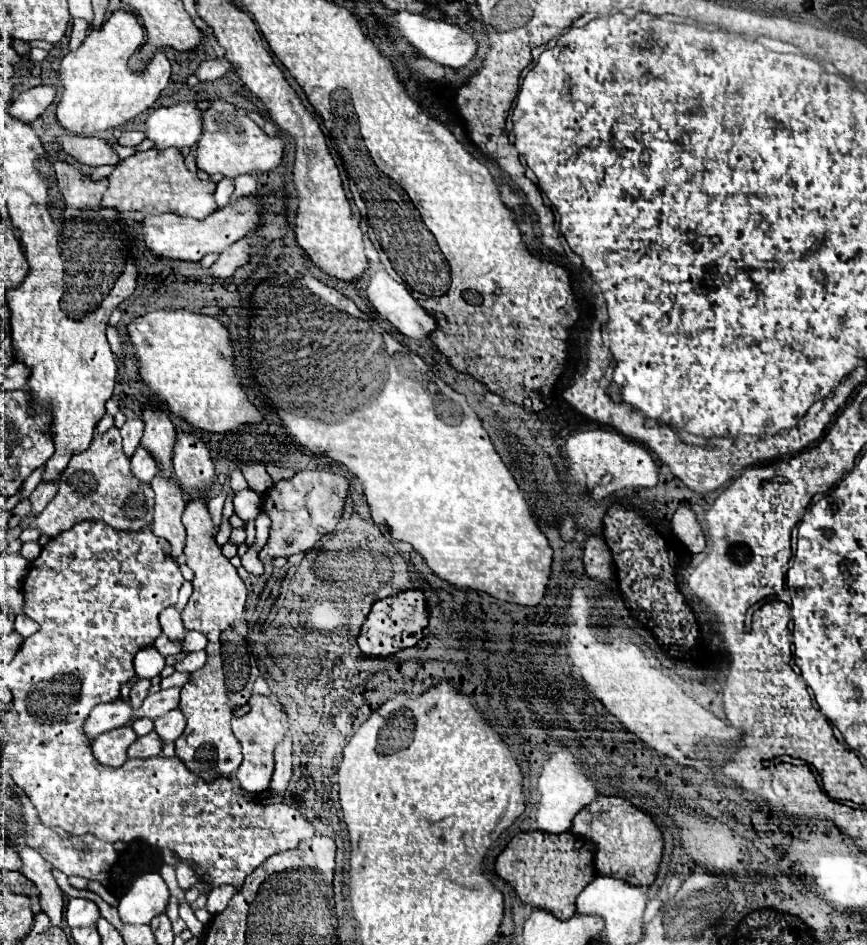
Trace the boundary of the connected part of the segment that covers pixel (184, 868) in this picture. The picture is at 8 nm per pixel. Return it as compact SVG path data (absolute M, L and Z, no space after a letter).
M183 860L177 862L177 882L179 882L181 890L189 890L197 884L197 876L189 862L183 862Z

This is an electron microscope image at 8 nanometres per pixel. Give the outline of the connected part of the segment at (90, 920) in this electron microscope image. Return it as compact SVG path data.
M71 898L67 904L67 924L69 928L79 928L95 924L99 920L99 908L95 902L85 898Z

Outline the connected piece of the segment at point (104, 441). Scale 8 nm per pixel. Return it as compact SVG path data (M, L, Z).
M109 428L105 434L95 436L91 446L75 454L67 468L63 470L63 476L59 480L59 492L47 504L47 508L41 512L39 518L35 518L29 526L39 528L45 536L53 538L63 530L69 530L73 524L83 520L93 522L105 522L115 530L143 530L151 526L153 520L153 490L149 484L143 484L137 480L137 476L131 472L129 456L121 450L121 436L119 428Z

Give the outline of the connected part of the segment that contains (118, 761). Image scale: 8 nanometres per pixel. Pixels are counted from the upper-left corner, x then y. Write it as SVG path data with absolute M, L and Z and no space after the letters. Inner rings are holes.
M131 726L103 732L93 740L93 756L105 766L119 768L127 760L127 748L135 740L137 740L137 734L133 732Z

